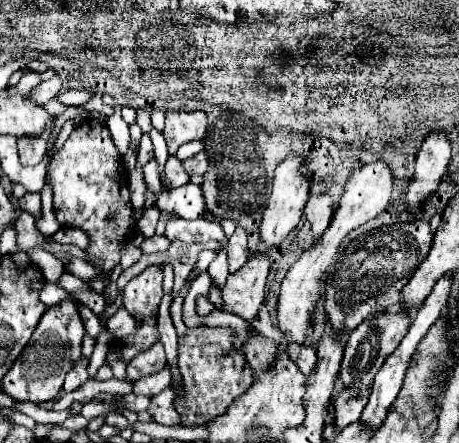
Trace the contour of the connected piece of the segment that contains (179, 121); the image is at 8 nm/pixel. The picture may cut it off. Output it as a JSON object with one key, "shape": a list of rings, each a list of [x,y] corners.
{"shape":[[[202,111],[194,113],[166,113],[166,129],[164,137],[168,143],[168,151],[176,153],[182,143],[194,141],[194,139],[204,139],[208,127],[208,119]]]}

